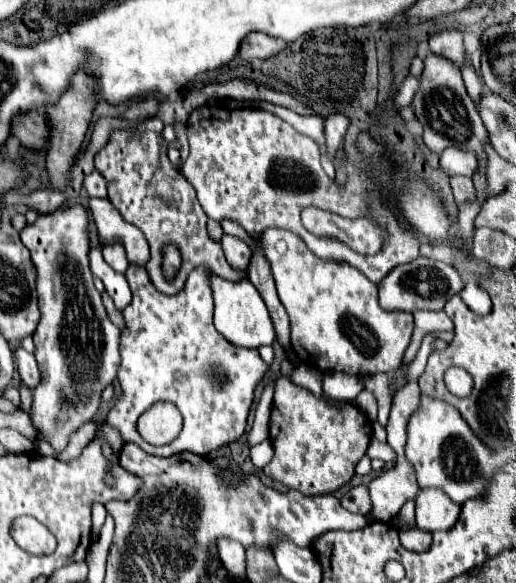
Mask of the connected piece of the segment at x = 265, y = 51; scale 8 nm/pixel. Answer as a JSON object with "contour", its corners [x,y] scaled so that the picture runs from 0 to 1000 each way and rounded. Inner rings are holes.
{"contour":[[[486,57],[479,60],[479,67],[471,67],[467,81],[463,81],[463,98],[471,105],[494,105],[494,101],[521,101],[529,94],[537,94],[556,74],[548,74],[545,67],[525,67],[514,57]]]}

